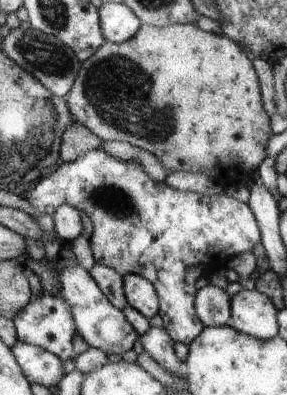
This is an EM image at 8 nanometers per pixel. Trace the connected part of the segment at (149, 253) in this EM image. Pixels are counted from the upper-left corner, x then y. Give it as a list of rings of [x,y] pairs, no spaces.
[[[102,148],[90,150],[81,158],[62,165],[50,177],[39,178],[39,182],[25,191],[23,198],[35,208],[42,209],[53,205],[71,205],[78,208],[91,225],[90,249],[95,262],[116,270],[122,277],[139,275],[150,280],[160,299],[163,328],[175,342],[189,346],[204,330],[204,323],[196,315],[195,282],[217,267],[227,263],[259,243],[260,232],[256,215],[247,203],[234,199],[224,193],[220,195],[201,195],[171,188],[165,181],[156,181],[133,161],[123,161],[113,157]]]

